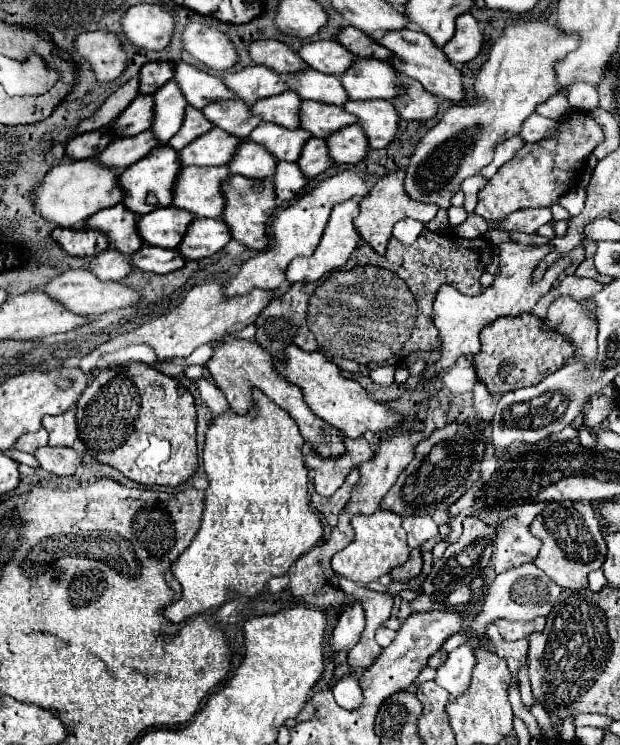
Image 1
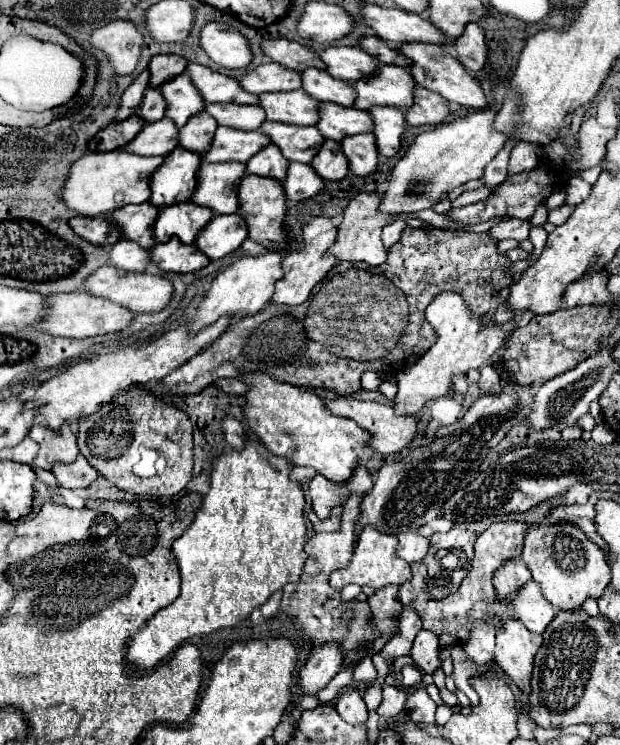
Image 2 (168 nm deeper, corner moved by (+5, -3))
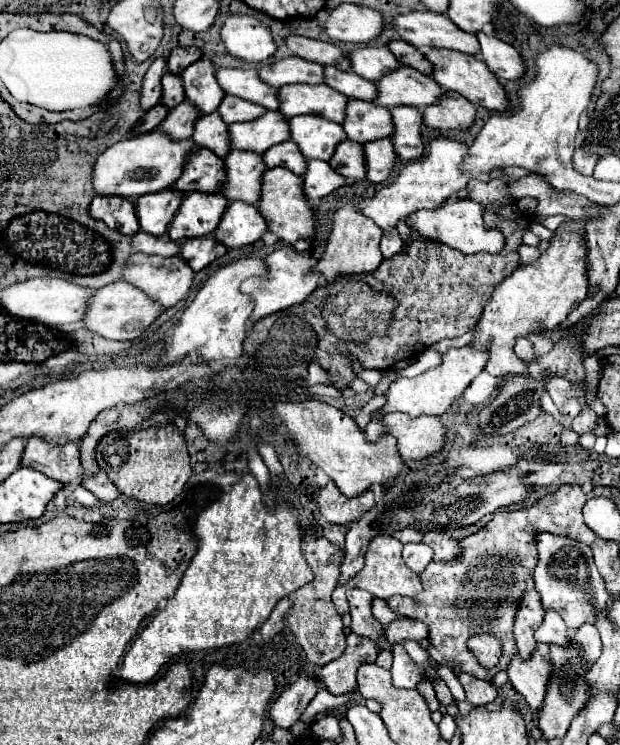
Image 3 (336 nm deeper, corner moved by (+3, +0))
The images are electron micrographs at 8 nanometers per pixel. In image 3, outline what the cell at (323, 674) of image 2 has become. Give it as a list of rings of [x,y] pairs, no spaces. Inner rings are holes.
[[[301,675],[295,683],[291,683],[279,699],[269,709],[269,719],[277,727],[289,729],[307,709],[309,701],[317,695],[321,681],[315,675]]]

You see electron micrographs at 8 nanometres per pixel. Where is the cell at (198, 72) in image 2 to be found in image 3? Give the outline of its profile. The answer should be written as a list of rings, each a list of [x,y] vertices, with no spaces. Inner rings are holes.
[[[219,67],[215,69],[215,77],[227,95],[241,97],[267,109],[277,109],[277,89],[269,87],[267,83],[261,83],[257,71]]]

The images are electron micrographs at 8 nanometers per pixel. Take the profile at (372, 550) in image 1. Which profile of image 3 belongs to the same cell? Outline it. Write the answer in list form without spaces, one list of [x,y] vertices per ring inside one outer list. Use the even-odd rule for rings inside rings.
[[[377,535],[369,541],[369,549],[365,553],[365,565],[363,569],[353,577],[349,579],[349,583],[345,585],[339,585],[335,591],[333,591],[333,603],[339,611],[339,615],[345,615],[349,611],[349,605],[347,605],[347,599],[345,599],[345,591],[347,589],[365,589],[369,591],[373,597],[379,597],[379,599],[389,599],[393,595],[405,595],[405,597],[413,597],[417,591],[421,591],[421,581],[419,581],[419,575],[415,571],[411,571],[403,559],[401,559],[401,547],[403,543],[391,535]]]

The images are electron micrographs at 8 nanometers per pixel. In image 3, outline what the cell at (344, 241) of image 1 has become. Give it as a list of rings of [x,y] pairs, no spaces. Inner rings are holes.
[[[284,246],[277,251],[273,251],[267,259],[265,259],[269,273],[265,275],[265,279],[247,279],[245,283],[241,283],[241,291],[251,295],[255,301],[255,309],[249,317],[249,327],[255,323],[255,319],[263,319],[265,315],[271,315],[275,311],[287,309],[291,305],[303,303],[307,295],[311,295],[321,279],[321,273],[317,273],[317,259],[313,255],[297,252],[291,246]]]

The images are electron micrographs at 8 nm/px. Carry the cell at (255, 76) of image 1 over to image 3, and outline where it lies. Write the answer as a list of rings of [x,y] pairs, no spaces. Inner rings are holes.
[[[285,57],[271,65],[263,65],[259,77],[277,89],[291,83],[323,83],[323,67],[319,63],[307,63],[301,57]]]

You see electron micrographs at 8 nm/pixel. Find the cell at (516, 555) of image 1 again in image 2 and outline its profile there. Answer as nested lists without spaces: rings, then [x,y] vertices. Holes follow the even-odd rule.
[[[521,558],[507,560],[495,572],[495,578],[493,578],[493,586],[497,592],[503,594],[503,598],[511,598],[511,594],[515,590],[519,590],[519,586],[525,586],[527,582],[531,582],[531,572],[527,570],[527,566]]]

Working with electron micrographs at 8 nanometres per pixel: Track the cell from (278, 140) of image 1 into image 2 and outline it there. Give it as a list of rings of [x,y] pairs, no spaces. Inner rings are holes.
[[[265,122],[261,130],[271,136],[271,142],[277,144],[283,156],[289,162],[311,164],[311,158],[319,152],[319,146],[325,142],[323,134],[315,126],[287,126],[283,122]]]

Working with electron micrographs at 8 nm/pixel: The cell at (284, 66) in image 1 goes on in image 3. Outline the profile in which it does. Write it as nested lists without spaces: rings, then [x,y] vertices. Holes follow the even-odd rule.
[[[289,35],[285,39],[287,49],[311,63],[319,63],[319,65],[333,65],[341,71],[349,69],[349,61],[345,57],[343,51],[339,51],[333,43],[325,43],[325,41],[317,41],[317,39],[309,39],[309,37],[299,37],[299,35]]]

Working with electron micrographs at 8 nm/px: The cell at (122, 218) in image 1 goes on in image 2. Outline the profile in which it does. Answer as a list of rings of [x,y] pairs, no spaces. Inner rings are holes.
[[[149,202],[143,204],[127,204],[121,210],[115,210],[113,222],[121,228],[123,238],[137,242],[141,248],[151,250],[155,246],[155,236],[151,234],[151,224],[155,224],[155,216],[159,216],[159,208]]]

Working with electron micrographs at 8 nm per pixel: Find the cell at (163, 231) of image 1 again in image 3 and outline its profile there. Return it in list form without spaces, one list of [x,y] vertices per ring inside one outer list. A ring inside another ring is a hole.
[[[187,193],[167,227],[167,235],[177,243],[191,237],[205,237],[215,231],[225,207],[225,199],[217,193]]]

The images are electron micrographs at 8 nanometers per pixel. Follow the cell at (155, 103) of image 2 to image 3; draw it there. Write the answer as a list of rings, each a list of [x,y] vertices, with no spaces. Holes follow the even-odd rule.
[[[165,73],[163,75],[163,93],[161,93],[161,105],[165,105],[167,109],[177,107],[183,99],[185,99],[185,91],[183,91],[183,83],[179,79],[179,75],[175,77],[173,73]]]

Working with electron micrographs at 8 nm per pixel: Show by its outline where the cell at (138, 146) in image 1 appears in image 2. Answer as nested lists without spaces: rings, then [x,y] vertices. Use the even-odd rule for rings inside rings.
[[[161,118],[159,122],[149,122],[135,136],[135,142],[129,142],[123,150],[139,156],[167,156],[179,146],[179,128],[169,120]]]

